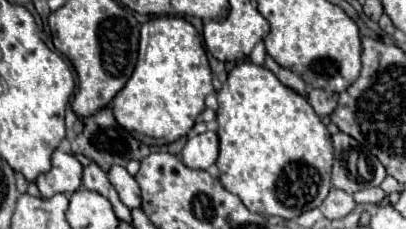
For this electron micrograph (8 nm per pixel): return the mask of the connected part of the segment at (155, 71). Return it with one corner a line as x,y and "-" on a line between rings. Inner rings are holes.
156,16
142,24
140,32
140,48
138,48
138,62
134,74
126,82
126,86
116,94
112,110
114,118
122,128
134,134
140,142
146,144
170,144
188,134
194,126
198,114
204,110
204,98
214,92
212,86
212,72
206,58
206,50
202,46
202,38
196,28
178,16

